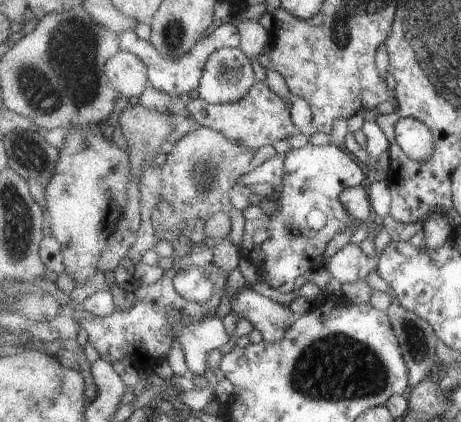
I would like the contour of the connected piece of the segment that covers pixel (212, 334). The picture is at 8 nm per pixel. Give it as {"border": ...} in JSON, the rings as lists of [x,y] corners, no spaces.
{"border":[[[172,311],[170,323],[183,348],[188,376],[197,374],[204,377],[209,370],[207,354],[215,348],[223,348],[229,342],[230,335],[223,326],[223,320],[209,316],[203,321],[197,321],[178,311]]]}

